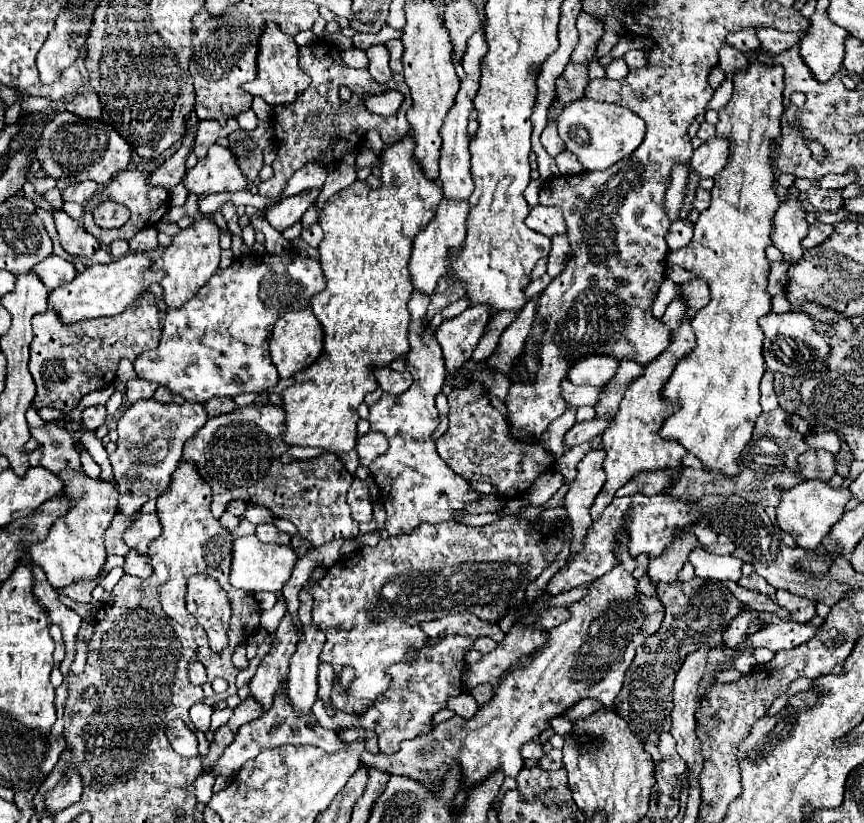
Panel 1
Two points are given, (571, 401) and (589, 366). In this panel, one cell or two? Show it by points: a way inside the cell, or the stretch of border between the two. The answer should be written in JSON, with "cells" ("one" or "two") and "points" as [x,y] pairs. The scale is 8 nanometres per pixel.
{"cells":"two","points":[[567,378],[567,380],[571,384],[577,386],[592,386],[601,388]]}

